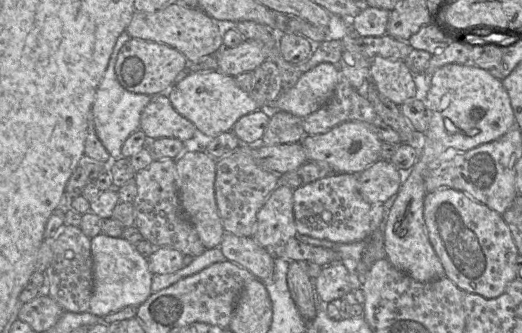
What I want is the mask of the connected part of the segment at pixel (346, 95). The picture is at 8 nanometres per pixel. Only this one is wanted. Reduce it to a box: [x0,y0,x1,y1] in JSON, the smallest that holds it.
[303,72,402,143]

